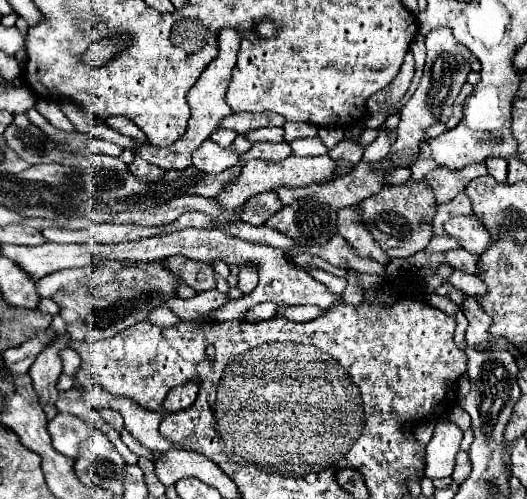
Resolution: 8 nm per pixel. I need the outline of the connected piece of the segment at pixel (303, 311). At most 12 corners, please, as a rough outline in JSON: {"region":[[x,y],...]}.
{"region":[[316,305],[282,307],[292,321],[312,321],[326,311]]}

